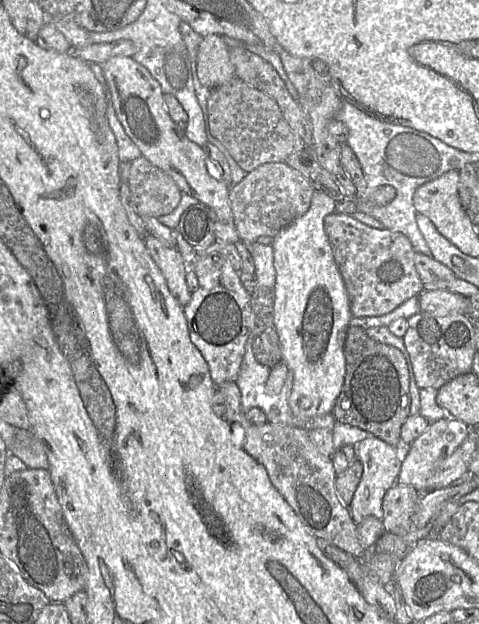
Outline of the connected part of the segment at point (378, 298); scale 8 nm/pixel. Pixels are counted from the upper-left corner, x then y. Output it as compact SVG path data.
M342 213L327 215L324 230L344 280L353 317L385 315L424 291L424 283L415 268L415 250L404 234L371 228Z

